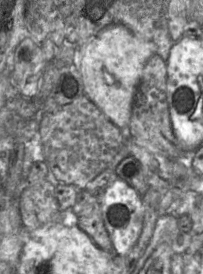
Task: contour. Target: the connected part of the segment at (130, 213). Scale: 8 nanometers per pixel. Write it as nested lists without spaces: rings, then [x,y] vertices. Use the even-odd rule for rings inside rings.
[[[119,178],[103,190],[99,214],[109,235],[112,252],[125,256],[136,245],[143,227],[143,202],[140,194]]]

